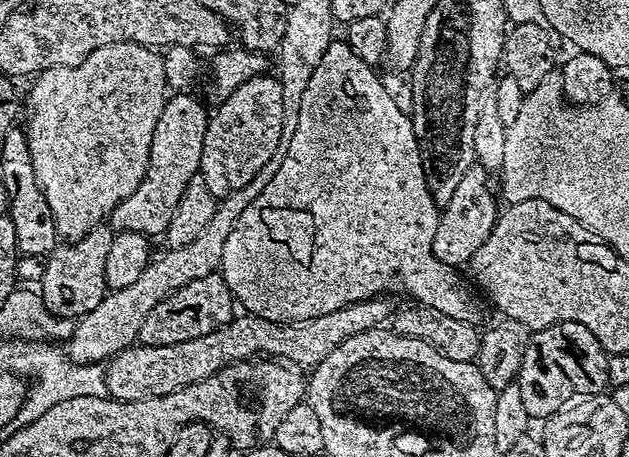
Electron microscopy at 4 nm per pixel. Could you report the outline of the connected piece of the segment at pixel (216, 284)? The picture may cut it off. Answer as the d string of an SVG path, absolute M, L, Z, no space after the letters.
M219 272L210 273L160 298L146 315L146 319L142 319L140 323L139 344L179 347L184 341L193 341L202 335L213 333L233 320L232 305L234 306L234 298L223 276Z

